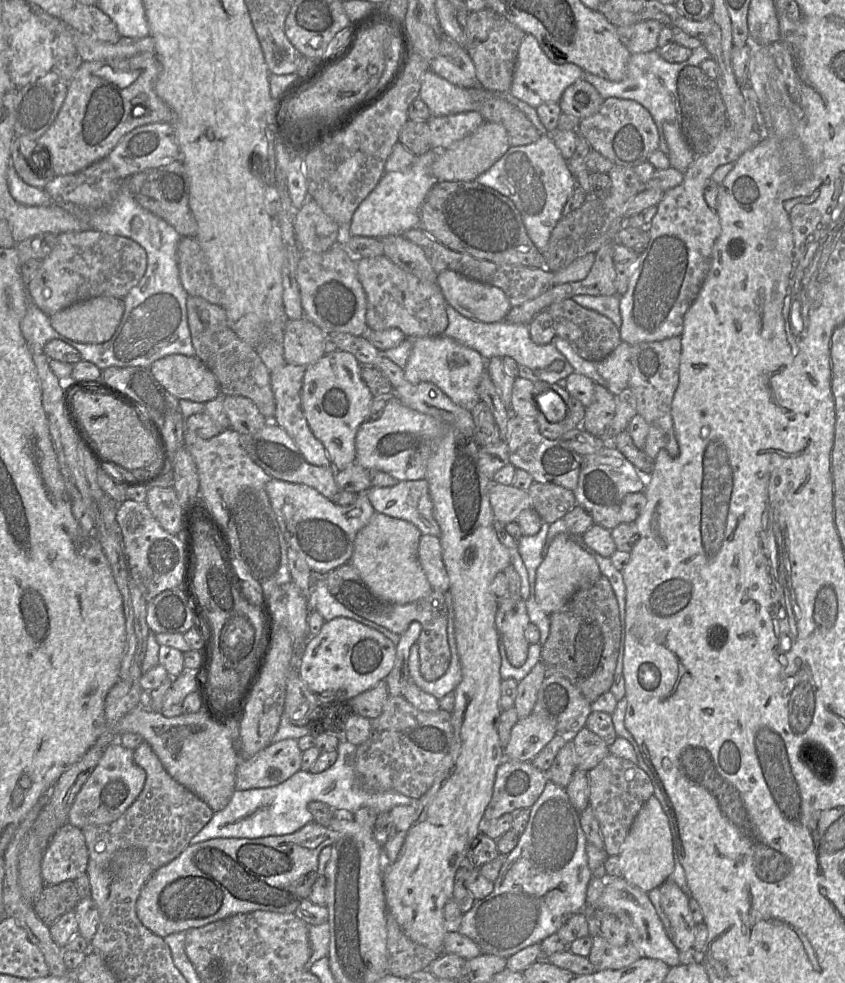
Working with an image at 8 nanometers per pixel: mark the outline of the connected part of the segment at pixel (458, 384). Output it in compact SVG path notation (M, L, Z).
M443 334L438 336L431 336L431 337L406 338L406 339L412 339L412 342L413 342L413 347L408 359L408 363L406 367L404 368L404 376L406 380L412 384L419 384L422 382L433 383L436 386L438 386L454 403L471 411L475 407L475 405L480 401L480 397L478 394L478 386L481 381L482 375L486 370L487 361L476 350L469 348L467 346L464 346L458 343L457 341L455 341L454 339L446 337Z

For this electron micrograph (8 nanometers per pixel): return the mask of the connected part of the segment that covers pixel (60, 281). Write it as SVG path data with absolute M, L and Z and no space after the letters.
M96 230L71 231L58 235L53 250L27 282L31 302L48 316L77 302L99 296L124 299L145 274L147 253L136 241Z

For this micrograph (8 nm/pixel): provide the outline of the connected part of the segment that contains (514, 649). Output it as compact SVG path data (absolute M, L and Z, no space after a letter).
M498 598L495 624L508 661L515 667L522 666L528 657L530 643L525 636L525 630L529 623L525 600Z

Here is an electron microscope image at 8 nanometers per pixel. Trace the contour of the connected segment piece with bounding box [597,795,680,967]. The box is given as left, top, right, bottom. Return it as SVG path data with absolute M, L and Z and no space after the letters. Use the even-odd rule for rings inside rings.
M654 795L646 801L634 819L621 845L619 858L622 877L609 878L607 875L607 884L597 901L597 908L621 921L627 930L629 943L632 943L643 957L661 960L669 967L679 965L679 951L666 934L647 894L650 890L659 888L674 871L673 837L668 818Z

